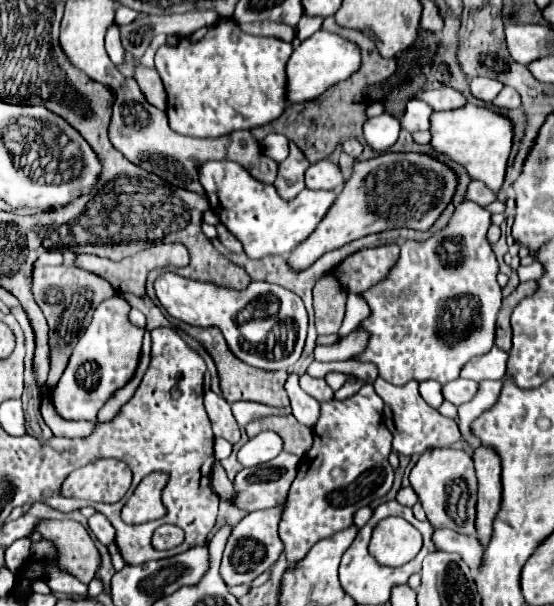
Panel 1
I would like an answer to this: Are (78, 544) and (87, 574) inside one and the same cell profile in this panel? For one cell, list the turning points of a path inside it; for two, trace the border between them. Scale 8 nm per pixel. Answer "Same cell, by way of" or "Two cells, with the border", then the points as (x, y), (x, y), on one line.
Same cell, by way of (80, 559)

